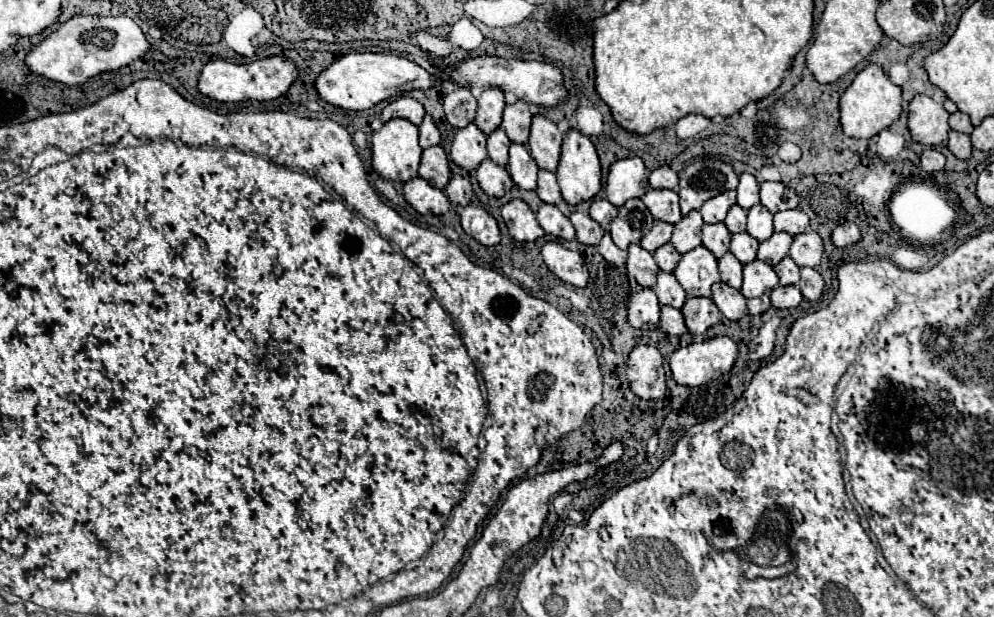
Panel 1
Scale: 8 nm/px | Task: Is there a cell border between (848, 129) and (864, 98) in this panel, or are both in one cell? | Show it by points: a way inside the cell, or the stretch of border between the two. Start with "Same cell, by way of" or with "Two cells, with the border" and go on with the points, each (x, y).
Same cell, by way of (859, 114)

